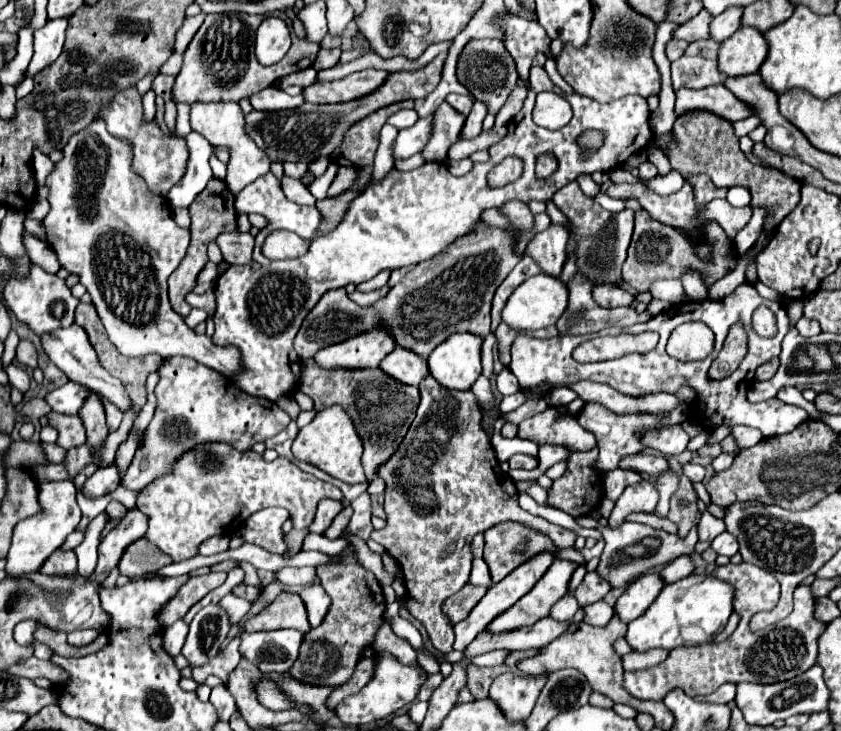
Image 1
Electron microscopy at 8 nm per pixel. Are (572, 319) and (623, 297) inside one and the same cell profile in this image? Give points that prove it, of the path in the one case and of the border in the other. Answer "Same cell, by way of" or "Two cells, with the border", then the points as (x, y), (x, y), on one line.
Two cells, with the border (596, 285), (593, 288), (592, 295), (595, 299), (595, 302), (599, 304), (599, 306), (602, 306), (603, 308), (631, 306)

